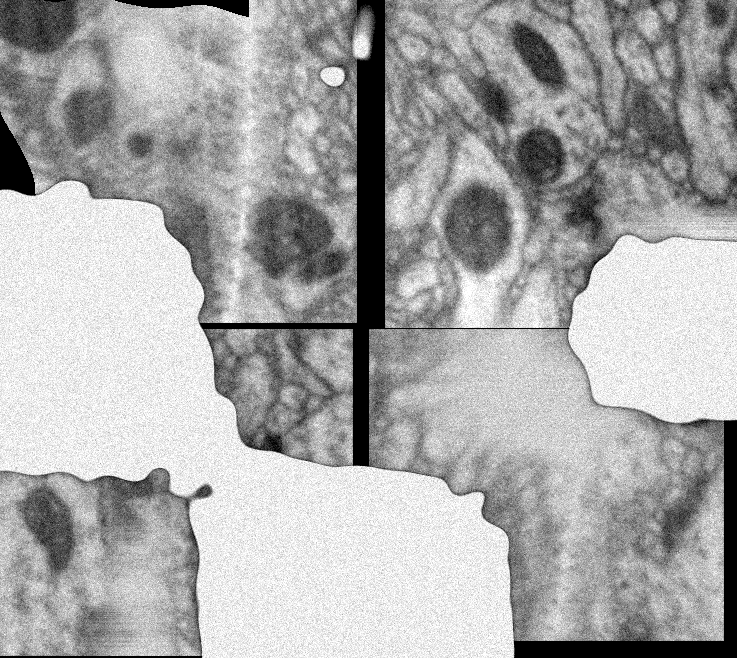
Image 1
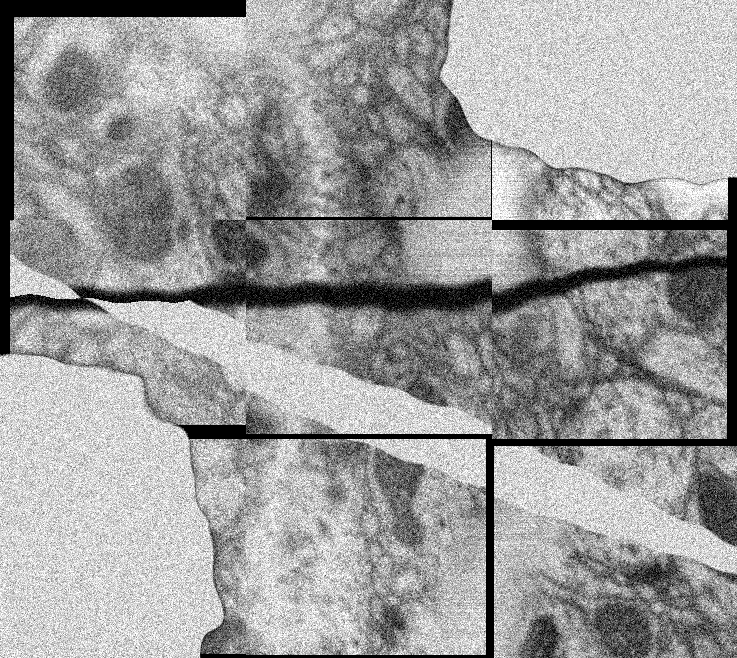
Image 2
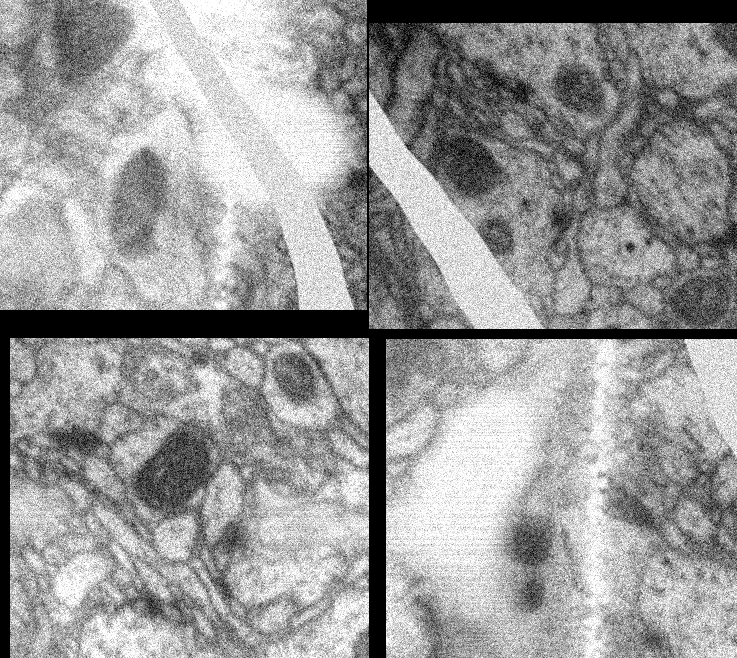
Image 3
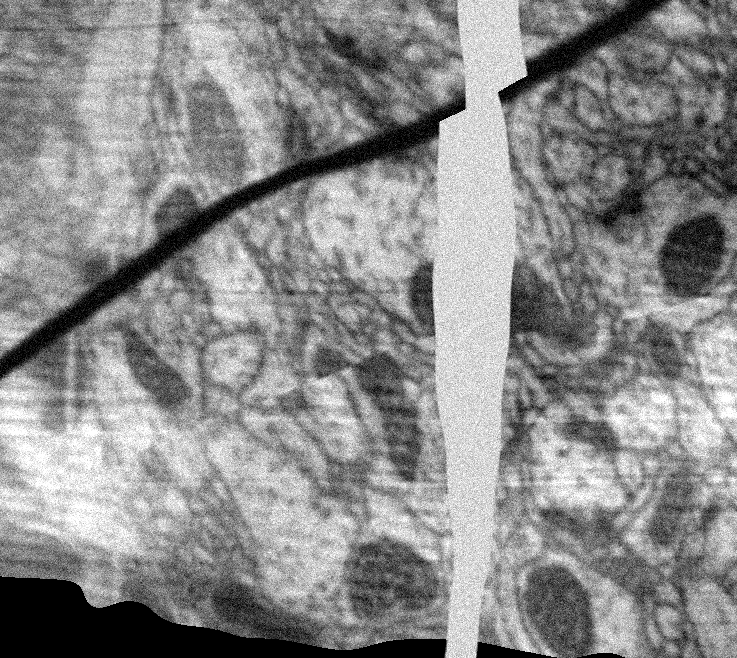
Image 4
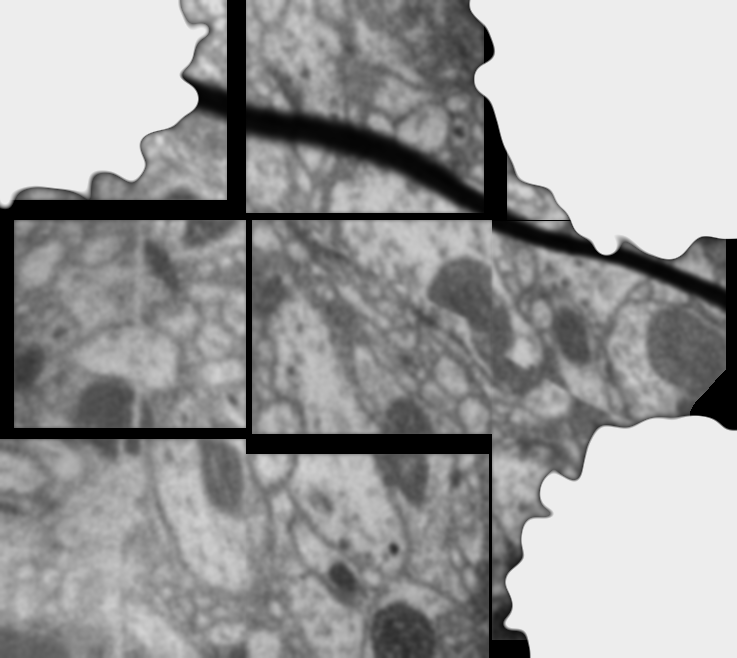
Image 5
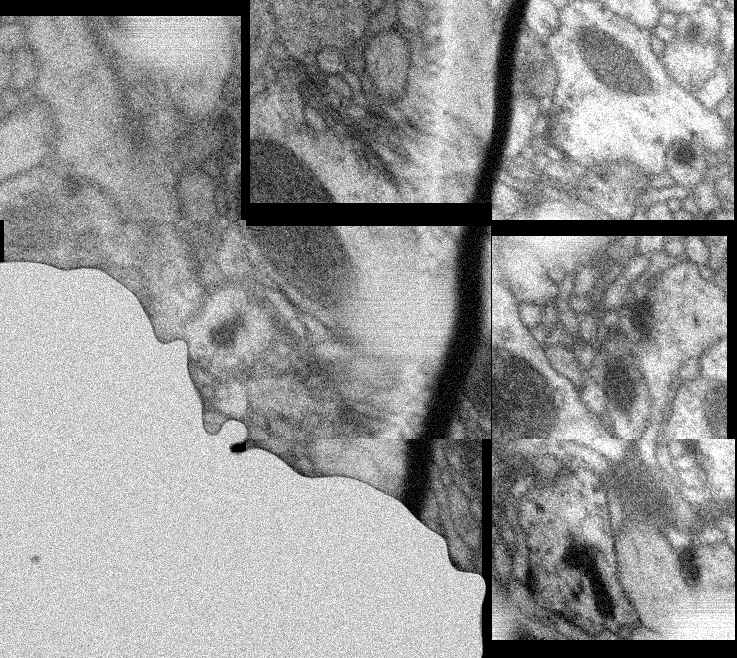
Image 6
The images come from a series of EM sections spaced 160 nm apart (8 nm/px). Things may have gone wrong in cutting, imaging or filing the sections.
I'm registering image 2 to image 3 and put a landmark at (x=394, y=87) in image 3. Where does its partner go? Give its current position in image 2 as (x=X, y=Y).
(x=346, y=325)

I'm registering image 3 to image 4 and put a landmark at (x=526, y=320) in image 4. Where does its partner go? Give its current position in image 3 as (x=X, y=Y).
(x=585, y=95)

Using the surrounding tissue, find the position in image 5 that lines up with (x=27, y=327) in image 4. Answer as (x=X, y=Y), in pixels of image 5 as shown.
(x=63, y=343)

